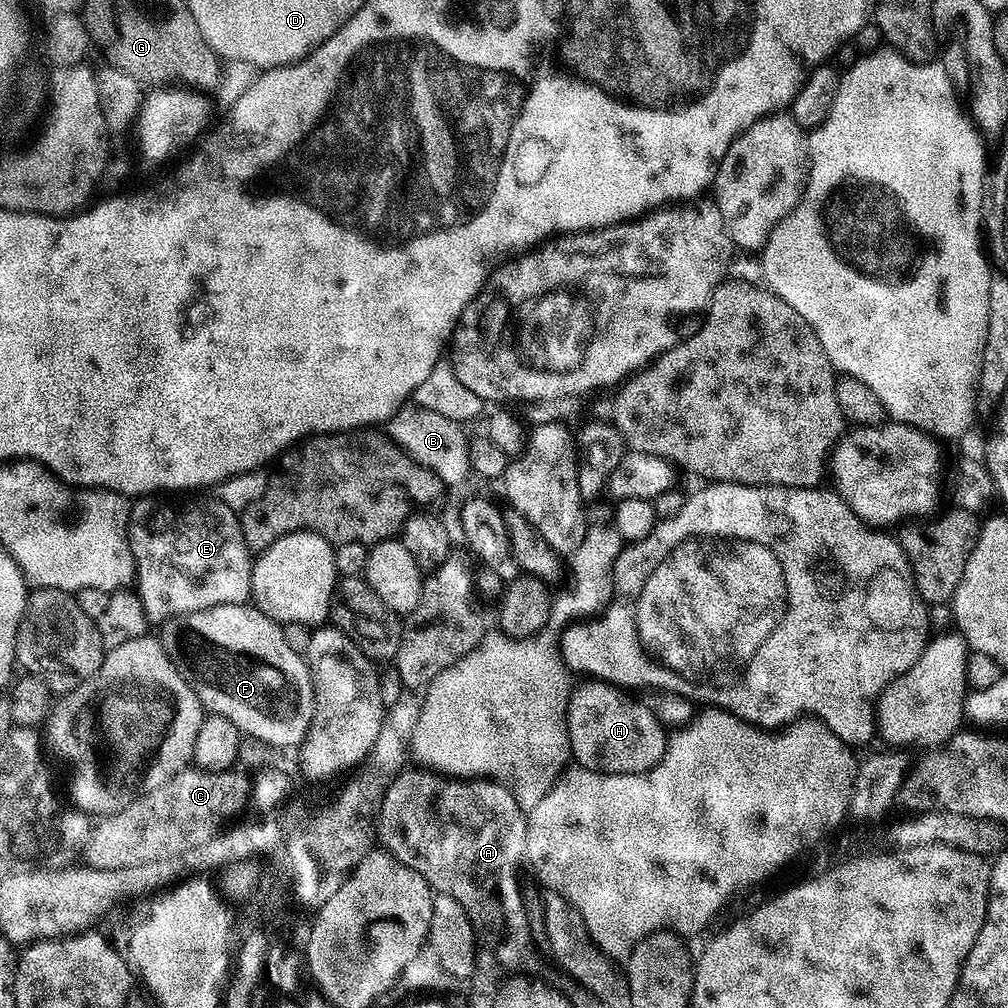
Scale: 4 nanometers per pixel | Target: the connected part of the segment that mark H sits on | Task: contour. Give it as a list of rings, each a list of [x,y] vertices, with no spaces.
[[[595,678],[585,681],[573,687],[565,714],[571,759],[581,768],[610,775],[650,771],[664,753],[665,725],[624,688]]]

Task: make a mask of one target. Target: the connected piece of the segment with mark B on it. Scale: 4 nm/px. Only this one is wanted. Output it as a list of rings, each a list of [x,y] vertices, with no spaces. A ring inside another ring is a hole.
[[[410,402],[401,407],[388,421],[386,430],[400,448],[408,452],[420,465],[438,474],[446,486],[458,484],[471,473],[469,466],[469,437],[457,421],[437,414],[434,410]]]

